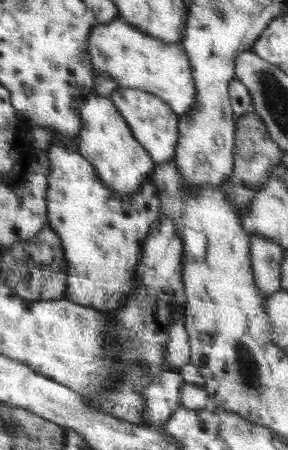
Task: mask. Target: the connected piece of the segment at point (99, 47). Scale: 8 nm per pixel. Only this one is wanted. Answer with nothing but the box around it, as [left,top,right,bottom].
[87,19,196,115]

